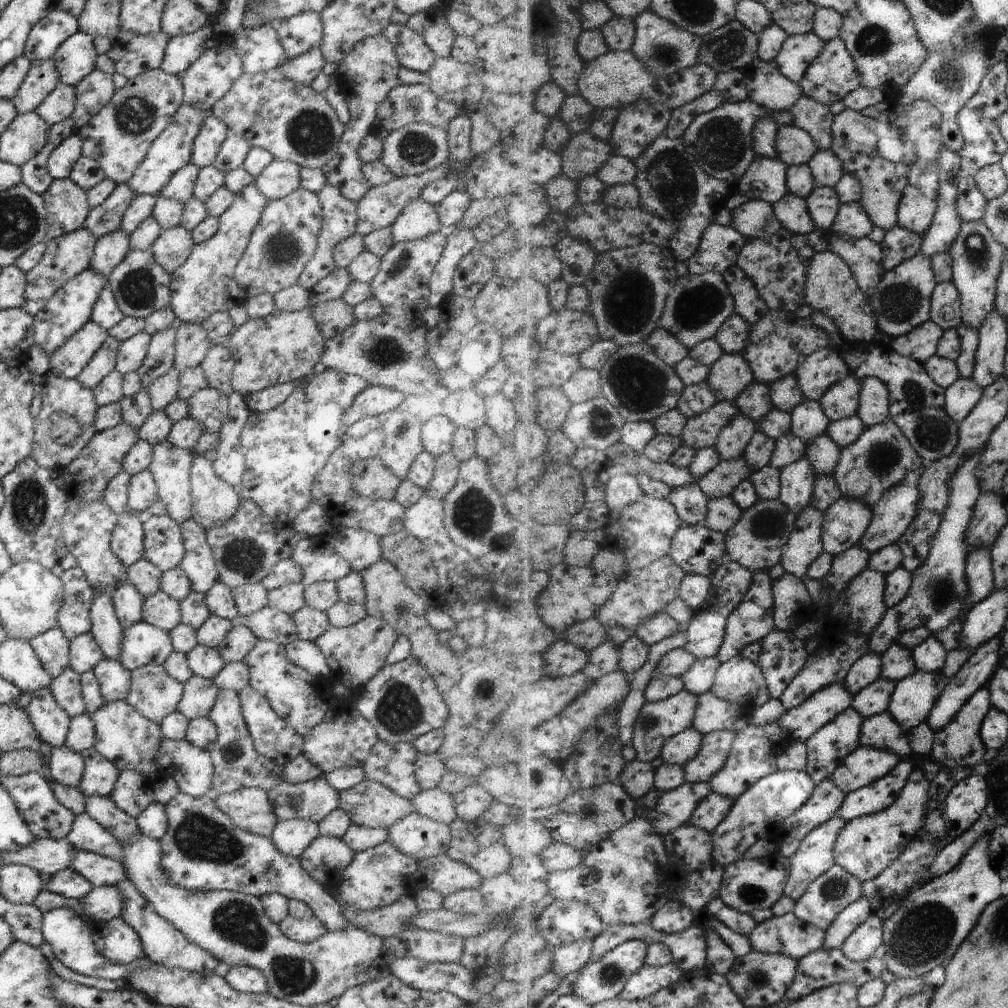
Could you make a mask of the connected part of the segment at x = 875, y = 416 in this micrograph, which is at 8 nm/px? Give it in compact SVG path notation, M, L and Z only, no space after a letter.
M876 376L864 380L859 416L868 428L889 423L892 420L889 386Z

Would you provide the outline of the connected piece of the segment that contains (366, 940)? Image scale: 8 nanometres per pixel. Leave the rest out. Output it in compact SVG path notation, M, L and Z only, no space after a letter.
M140 831L120 844L123 849L123 868L128 876L127 880L156 914L170 922L192 943L198 944L203 950L212 954L220 963L225 962L232 966L245 965L261 971L267 979L267 992L275 998L306 1007L333 1004L349 989L364 986L370 978L376 978L378 974L388 970L388 962L396 960L391 954L391 949L383 944L384 939L370 935L352 925L342 931L328 932L310 943L292 941L280 931L278 923L268 918L258 897L233 891L190 891L172 884L161 868L163 849L160 841Z

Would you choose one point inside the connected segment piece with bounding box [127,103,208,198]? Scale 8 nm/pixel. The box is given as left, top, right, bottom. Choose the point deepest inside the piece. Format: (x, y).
(169, 153)

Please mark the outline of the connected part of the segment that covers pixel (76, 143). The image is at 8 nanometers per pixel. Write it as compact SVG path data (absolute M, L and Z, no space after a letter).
M78 134L64 140L60 146L52 150L47 161L47 170L54 179L69 179L73 165L81 158L81 139Z

